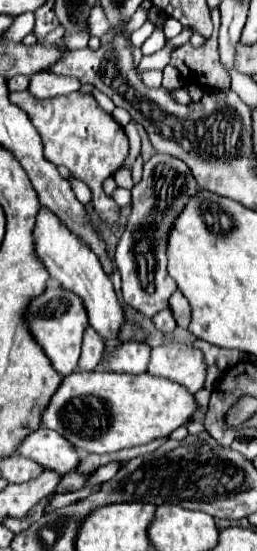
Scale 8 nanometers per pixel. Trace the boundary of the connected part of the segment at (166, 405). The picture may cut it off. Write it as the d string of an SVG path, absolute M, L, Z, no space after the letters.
M73 371L61 381L61 387L53 393L47 409L41 413L41 425L63 435L73 447L87 453L111 453L125 447L145 445L157 437L171 435L173 429L185 425L197 411L197 403L185 387L175 381L153 377L147 373L141 375L125 375L125 373L109 373L109 371Z

